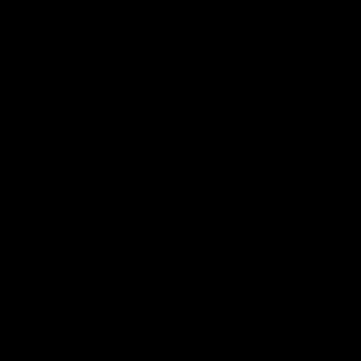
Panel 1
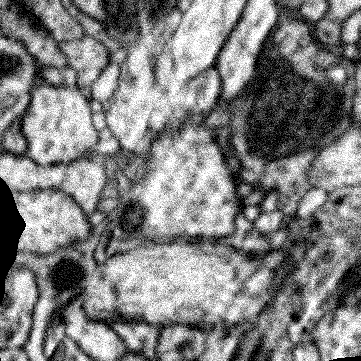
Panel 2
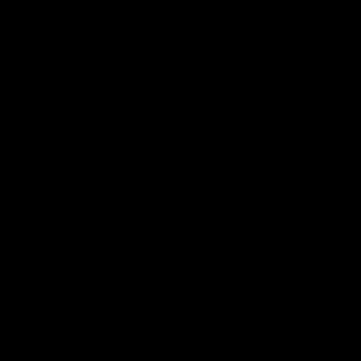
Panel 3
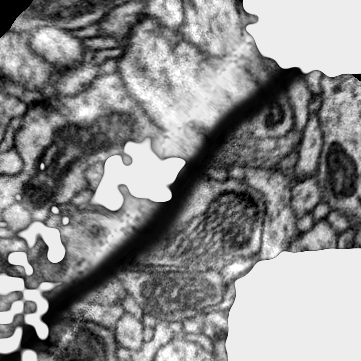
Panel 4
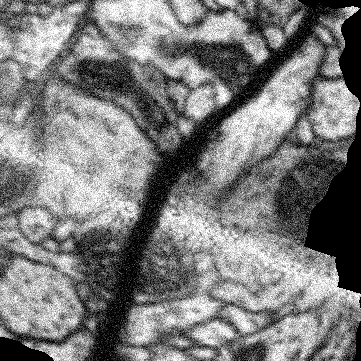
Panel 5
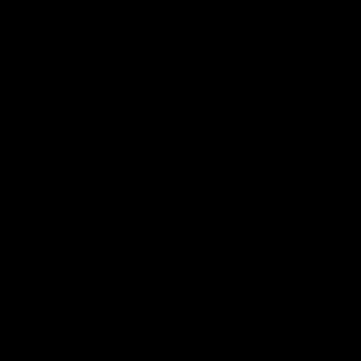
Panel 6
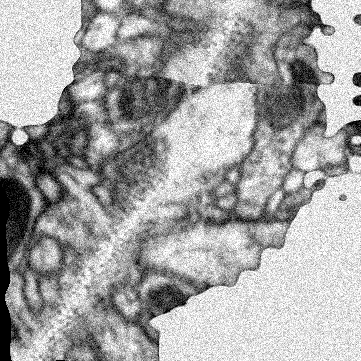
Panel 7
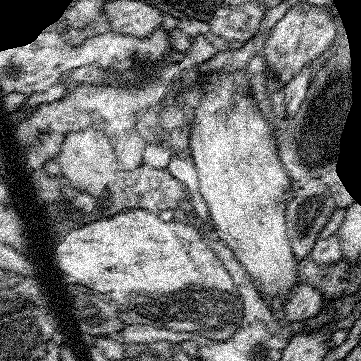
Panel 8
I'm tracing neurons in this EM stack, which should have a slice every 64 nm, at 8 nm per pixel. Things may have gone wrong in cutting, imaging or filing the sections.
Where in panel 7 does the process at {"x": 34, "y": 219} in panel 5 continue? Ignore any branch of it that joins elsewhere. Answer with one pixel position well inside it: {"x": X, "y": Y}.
{"x": 101, "y": 34}

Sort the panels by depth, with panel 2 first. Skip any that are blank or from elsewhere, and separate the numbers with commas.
2, 8, 7, 4, 5

